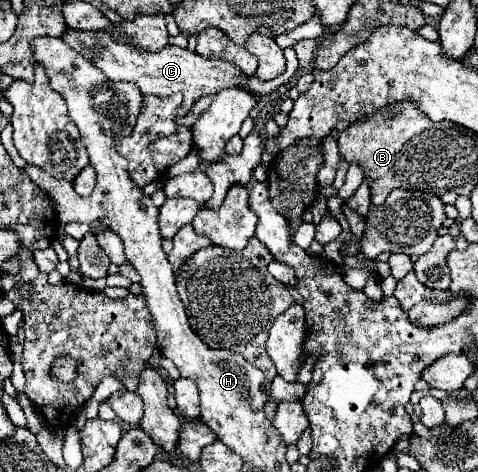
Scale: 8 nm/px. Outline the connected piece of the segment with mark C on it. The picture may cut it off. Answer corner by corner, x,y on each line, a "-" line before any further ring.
88,31
88,35
96,41
98,49
96,47
90,47
94,51
92,55
92,65
98,67
104,77
108,81
130,81
134,83
144,95
156,95
156,97
172,97
176,93
182,93
184,95
184,101
180,105
180,111
182,115
186,115
192,107
192,103
204,95
212,95
212,93
218,93
226,87
238,87
238,77
242,77
244,73
240,73
240,69
236,69
232,63
228,61
222,61
222,59
208,59
208,57
200,57
198,53
192,53
188,49
180,49
180,47
174,47
174,45
168,45
164,47
162,51
154,53
154,51
146,51
146,49
138,49
130,43
122,43
122,41
114,41
112,33
110,31

